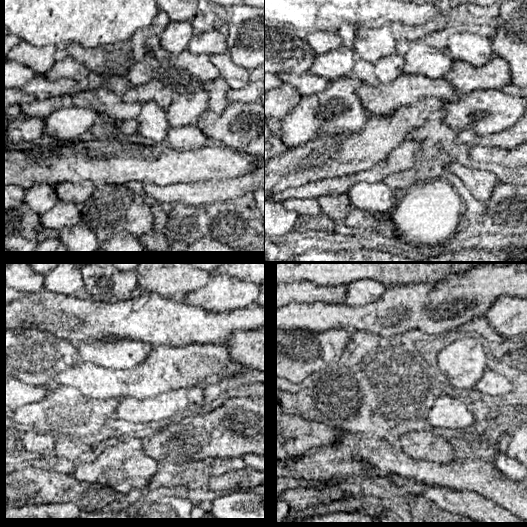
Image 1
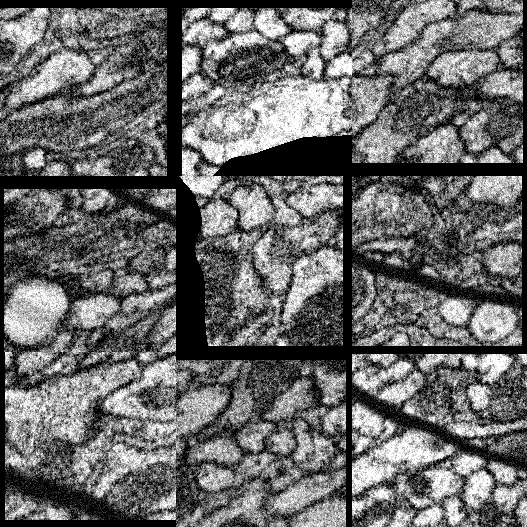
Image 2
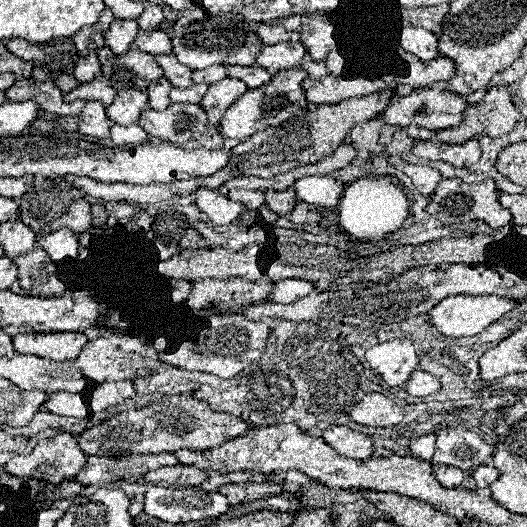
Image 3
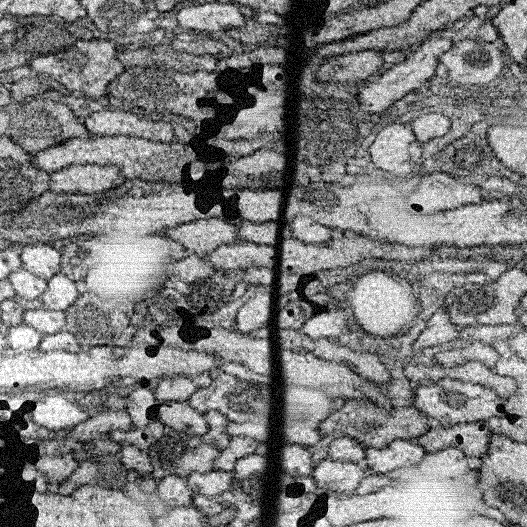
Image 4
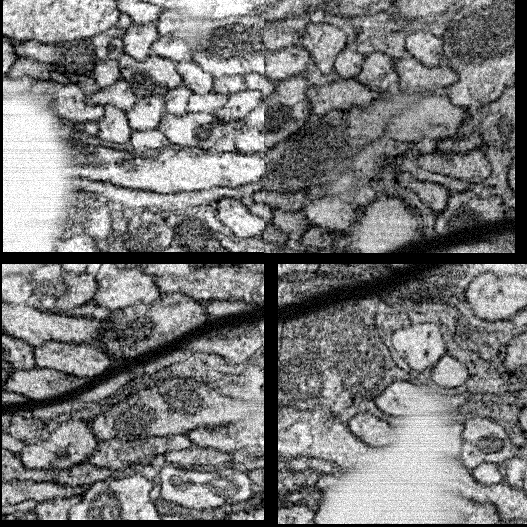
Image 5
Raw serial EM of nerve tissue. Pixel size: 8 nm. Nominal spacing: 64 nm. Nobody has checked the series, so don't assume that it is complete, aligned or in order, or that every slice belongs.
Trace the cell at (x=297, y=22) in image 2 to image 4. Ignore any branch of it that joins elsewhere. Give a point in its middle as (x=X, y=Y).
(x=178, y=454)

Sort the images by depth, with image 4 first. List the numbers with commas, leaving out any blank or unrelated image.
4, 1, 3, 5, 2

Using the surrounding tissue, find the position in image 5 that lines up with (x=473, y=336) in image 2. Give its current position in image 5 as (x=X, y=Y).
(x=438, y=338)

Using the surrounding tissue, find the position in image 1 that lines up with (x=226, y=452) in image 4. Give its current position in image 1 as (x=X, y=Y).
(x=229, y=72)

